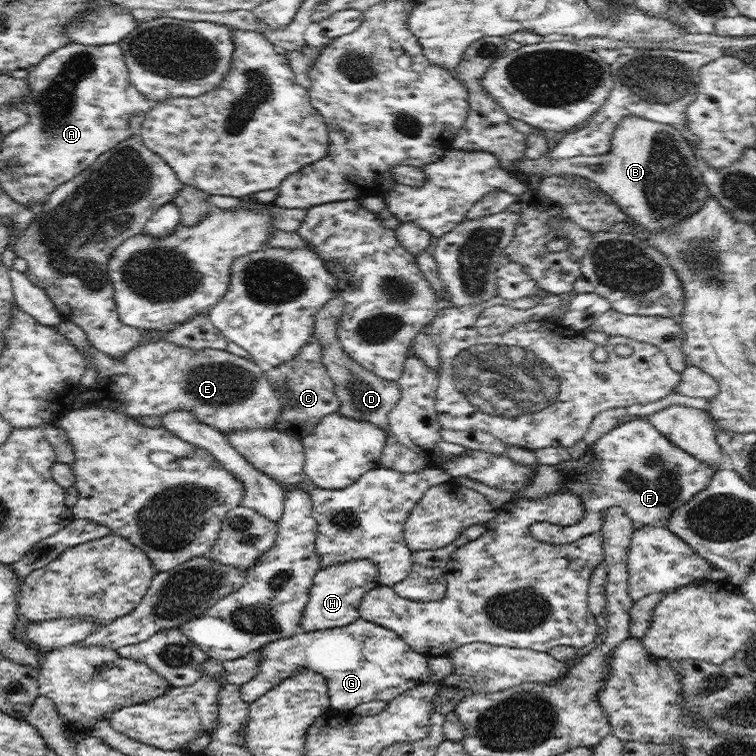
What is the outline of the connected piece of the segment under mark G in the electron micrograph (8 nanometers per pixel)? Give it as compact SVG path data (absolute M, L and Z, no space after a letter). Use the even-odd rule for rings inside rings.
M359 616L352 624L343 627L322 629L314 632L299 630L290 638L275 640L258 651L261 652L260 670L252 679L244 681L240 687L240 694L245 703L254 702L259 696L266 694L273 686L281 683L294 671L309 668L323 674L328 681L329 706L332 710L352 711L359 704L371 700L390 702L400 693L415 686L424 684L431 676L429 657L414 650L397 632L374 624Z

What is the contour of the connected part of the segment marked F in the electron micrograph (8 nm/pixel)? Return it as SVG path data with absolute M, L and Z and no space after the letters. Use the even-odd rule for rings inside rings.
M627 418L588 446L582 457L554 466L537 464L531 484L514 494L514 499L535 499L556 491L578 495L586 507L584 518L574 525L554 525L546 522L531 524L534 538L548 544L572 544L582 537L601 530L606 508L622 507L636 526L667 526L670 513L686 504L704 490L715 470L705 462L674 446L648 418Z

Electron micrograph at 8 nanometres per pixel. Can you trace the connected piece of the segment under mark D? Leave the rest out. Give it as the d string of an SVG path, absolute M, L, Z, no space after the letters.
M339 295L332 297L328 303L322 307L315 317L315 330L312 338L320 343L322 347L322 360L326 371L334 382L336 396L341 402L339 412L351 419L368 421L379 426L384 432L388 432L389 414L401 399L401 389L396 381L384 380L374 376L372 372L366 371L366 368L356 362L350 355L344 352L338 334L336 334L336 325L343 312L343 298Z

